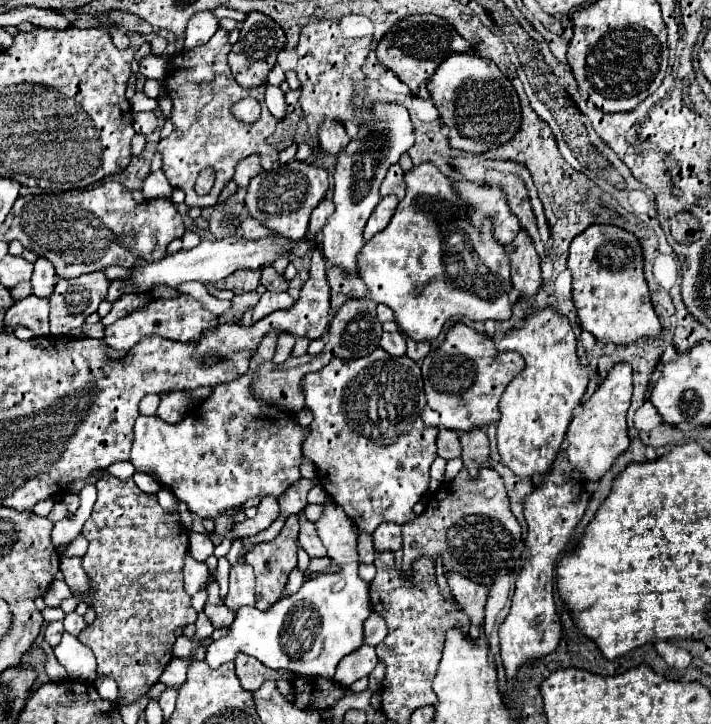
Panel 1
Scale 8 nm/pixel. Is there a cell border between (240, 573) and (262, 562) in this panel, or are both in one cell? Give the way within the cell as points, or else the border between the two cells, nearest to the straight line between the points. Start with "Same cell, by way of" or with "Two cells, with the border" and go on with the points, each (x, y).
Two cells, with the border (244, 556), (248, 565), (251, 565), (252, 569), (254, 569), (256, 578), (254, 589), (255, 605)

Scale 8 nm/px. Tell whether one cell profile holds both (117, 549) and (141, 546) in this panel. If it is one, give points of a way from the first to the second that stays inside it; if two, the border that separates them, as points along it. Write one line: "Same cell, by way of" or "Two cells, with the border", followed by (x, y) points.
Same cell, by way of (128, 550)

